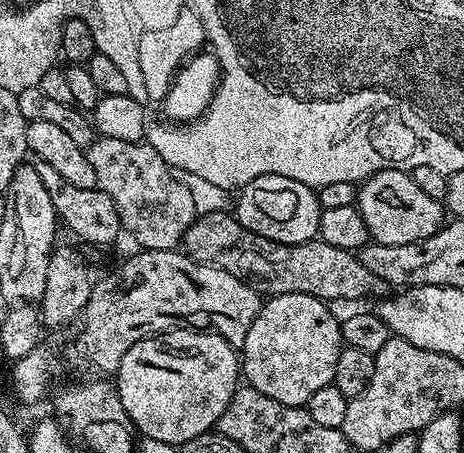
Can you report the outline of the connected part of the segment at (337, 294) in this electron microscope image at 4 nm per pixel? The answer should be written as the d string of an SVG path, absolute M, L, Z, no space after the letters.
M230 212L207 213L196 216L195 221L185 231L181 242L182 252L206 265L229 271L241 283L260 295L313 295L318 301L359 301L362 297L384 296L385 286L377 275L369 275L352 250L329 247L329 243L318 239L300 245L277 243L265 239L245 227Z

